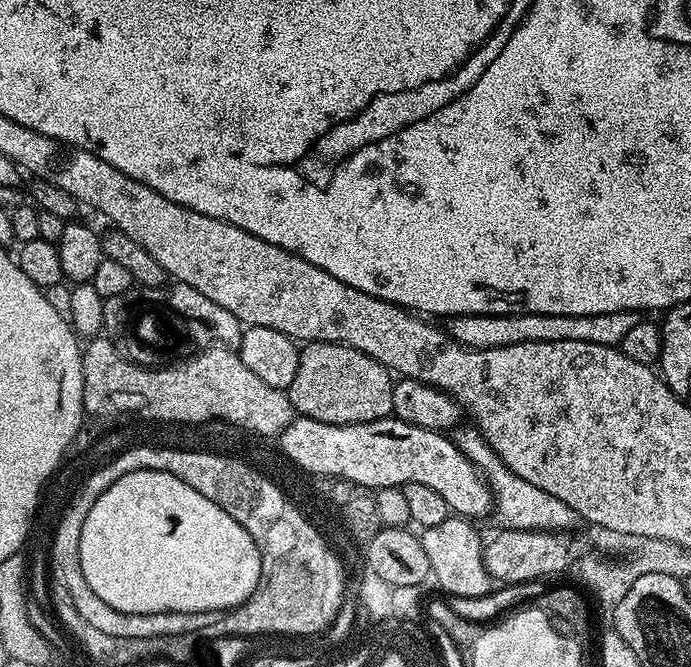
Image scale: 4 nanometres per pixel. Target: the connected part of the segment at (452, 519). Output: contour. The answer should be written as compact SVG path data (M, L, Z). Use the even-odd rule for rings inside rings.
M449 515L446 522L438 522L438 526L430 526L419 533L422 550L426 550L428 571L442 587L448 591L449 597L486 595L493 587L494 581L488 575L484 565L484 544L482 536L476 533L471 519Z

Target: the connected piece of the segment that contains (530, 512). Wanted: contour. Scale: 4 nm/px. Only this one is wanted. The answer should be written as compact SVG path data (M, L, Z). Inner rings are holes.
M457 426L451 429L450 438L466 458L484 477L489 489L491 499L494 501L494 512L496 508L496 520L500 523L501 529L509 528L510 530L530 530L531 532L566 532L571 533L572 528L581 527L582 521L580 515L566 502L561 502L559 498L554 498L554 494L546 494L538 486L526 482L526 478L518 478L502 458L489 446L484 435L474 426Z

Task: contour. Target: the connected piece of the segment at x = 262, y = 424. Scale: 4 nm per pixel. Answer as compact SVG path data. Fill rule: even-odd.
M92 338L83 345L82 348L82 364L85 366L85 379L87 381L87 403L88 408L91 408L92 412L98 413L114 413L124 412L127 409L131 409L131 412L140 411L145 414L151 414L156 417L180 417L180 419L200 419L201 417L207 417L210 419L223 420L225 416L228 416L228 422L249 424L249 426L256 426L260 428L261 432L274 432L280 428L281 424L286 424L289 416L288 404L290 398L288 397L287 391L283 388L275 388L274 386L266 386L266 382L262 382L262 378L256 377L248 367L242 363L242 358L231 348L225 348L223 346L213 346L204 349L203 352L197 352L195 356L185 359L183 362L173 363L171 366L158 366L150 367L148 371L141 372L137 371L136 368L128 368L128 364L124 364L120 357L115 354L116 347L112 345L111 340L107 338Z

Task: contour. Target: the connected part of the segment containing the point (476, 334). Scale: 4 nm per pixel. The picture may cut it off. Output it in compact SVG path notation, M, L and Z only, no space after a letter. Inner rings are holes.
M618 310L614 314L590 314L589 316L571 316L570 314L518 314L517 316L449 316L446 331L454 342L463 348L497 348L514 346L525 342L594 342L598 346L617 347L627 332L638 326L642 319L639 312Z

